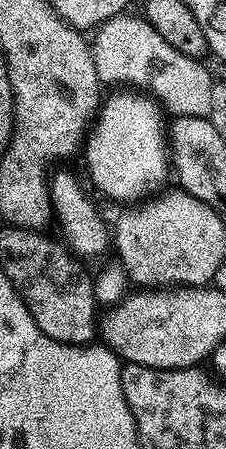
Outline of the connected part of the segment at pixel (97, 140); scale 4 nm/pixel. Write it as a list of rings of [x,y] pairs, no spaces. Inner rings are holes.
[[[114,91],[110,98],[103,100],[100,112],[96,117],[96,124],[89,134],[84,147],[86,163],[90,167],[90,175],[95,185],[106,197],[115,197],[118,201],[126,201],[137,193],[145,191],[149,185],[162,181],[168,173],[168,141],[164,136],[163,110],[157,101],[138,91]]]

